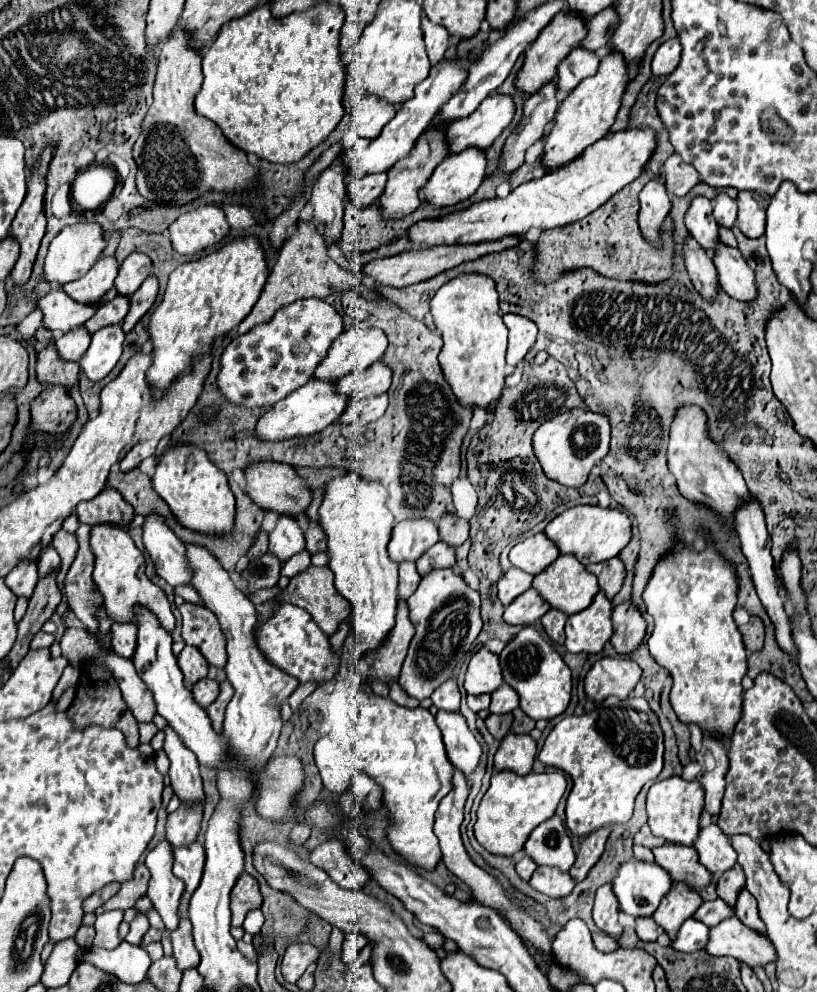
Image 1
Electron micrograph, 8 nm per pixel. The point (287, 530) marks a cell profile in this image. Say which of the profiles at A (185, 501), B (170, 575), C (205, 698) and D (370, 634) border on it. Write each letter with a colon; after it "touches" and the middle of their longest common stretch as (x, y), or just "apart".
A: apart
B: apart
C: apart
D: apart

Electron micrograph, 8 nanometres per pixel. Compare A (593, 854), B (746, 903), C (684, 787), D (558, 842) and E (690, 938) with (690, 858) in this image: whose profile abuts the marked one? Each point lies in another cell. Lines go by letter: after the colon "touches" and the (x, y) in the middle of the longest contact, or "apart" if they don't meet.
A: apart
B: apart
C: touches (680, 844)
D: apart
E: apart

